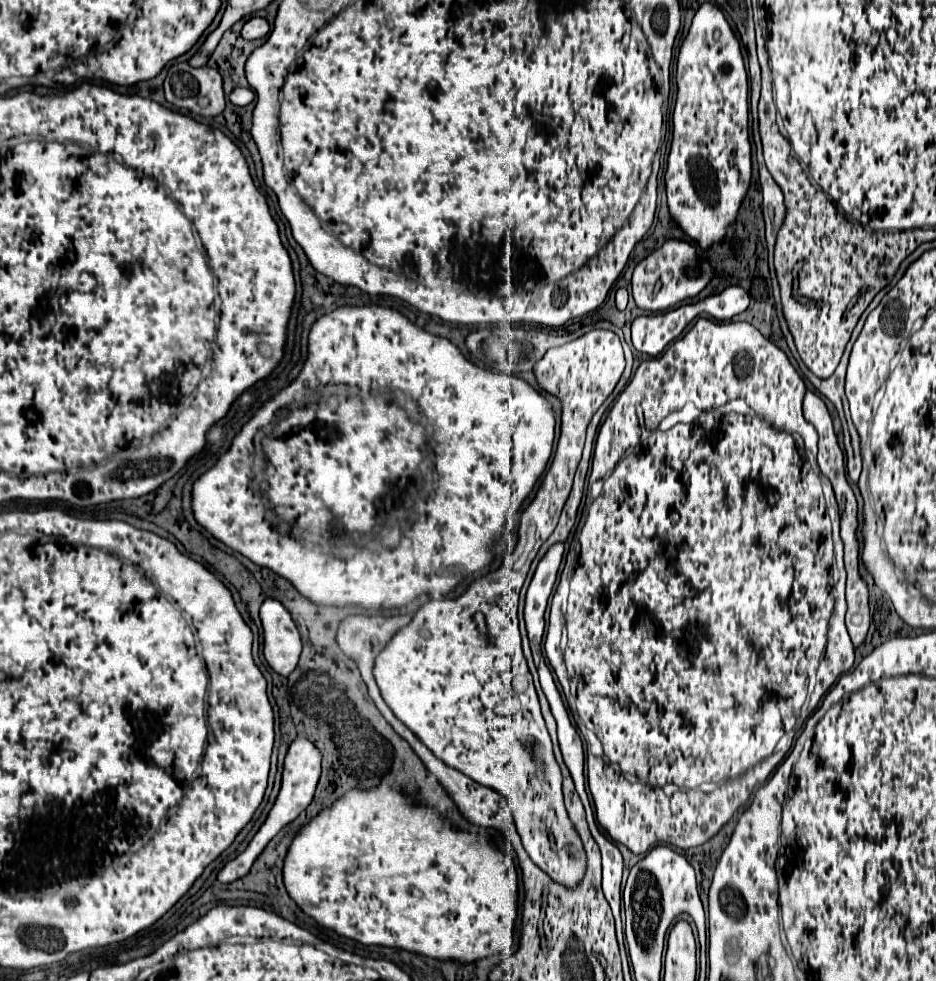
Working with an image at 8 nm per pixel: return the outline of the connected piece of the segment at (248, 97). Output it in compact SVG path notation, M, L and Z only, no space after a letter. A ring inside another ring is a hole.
M235 88L235 90L229 94L229 100L231 100L235 106L247 106L247 104L253 100L253 92L247 90L247 88Z

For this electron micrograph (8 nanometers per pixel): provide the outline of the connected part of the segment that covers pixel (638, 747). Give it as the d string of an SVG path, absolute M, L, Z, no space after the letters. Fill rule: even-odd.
M699 318L699 320L697 320L697 322L695 322L695 324L693 324L693 328L691 328L691 330L689 330L689 332L687 332L687 334L685 334L685 336L681 336L681 338L679 338L679 340L675 340L675 342L673 342L673 344L671 344L671 346L669 346L669 348L667 348L667 350L665 350L665 352L663 352L663 354L661 354L661 356L657 356L657 358L651 358L651 360L645 360L645 362L641 362L641 366L639 366L639 368L637 368L637 372L635 372L635 376L633 376L633 378L631 378L631 382L629 382L629 384L627 384L627 388L625 388L625 390L623 390L623 392L621 392L621 394L619 394L619 398L617 398L617 404L615 404L615 406L613 406L613 408L611 408L611 412L609 412L609 416L607 416L607 420L605 420L605 422L603 422L603 426L601 426L601 430L599 430L599 436L597 436L597 438L596 438L596 442L595 442L595 448L594 448L594 454L593 454L593 459L592 459L592 470L591 470L591 475L590 475L590 476L589 476L589 484L590 484L590 485L591 485L591 484L593 484L593 482L597 482L597 480L605 480L605 476L609 476L609 474L610 474L610 473L611 473L611 476L609 476L609 478L607 478L607 480L605 480L605 484L603 484L603 492L601 492L601 494L599 494L599 496L597 496L597 498L595 498L595 500L593 500L593 504L590 504L590 506L589 506L589 507L588 507L588 512L587 512L587 514L584 514L584 515L583 515L583 517L582 517L582 520L581 520L581 522L580 522L580 523L579 523L579 526L578 526L578 528L577 528L577 531L576 531L576 533L575 533L575 536L574 536L574 539L573 539L573 540L572 540L572 542L571 542L571 544L570 544L570 548L569 548L569 551L568 551L568 553L567 553L567 555L566 555L566 558L565 558L565 561L566 561L566 563L565 563L565 566L564 566L564 569L563 569L563 571L562 571L562 573L561 573L561 576L560 576L560 581L559 581L559 584L558 584L558 586L557 586L557 592L555 592L555 596L553 596L553 598L552 598L552 600L553 600L553 604L551 604L551 609L550 609L550 618L549 618L549 630L547 630L547 636L546 636L546 640L545 640L545 656L546 656L546 658L549 658L549 664L550 664L550 666L552 666L552 668L553 668L553 669L554 669L554 671L555 671L555 673L556 673L556 676L557 676L557 678L558 678L558 681L559 681L559 683L560 683L560 685L561 685L561 686L562 686L562 689L563 689L563 693L564 693L564 695L565 695L565 698L566 698L566 701L567 701L567 702L568 702L568 703L567 703L567 704L568 704L568 707L569 707L569 710L570 710L570 713L571 713L571 715L572 715L572 718L573 718L573 720L574 720L574 722L575 722L575 724L576 724L576 726L577 726L577 728L578 728L578 729L579 729L579 730L580 730L580 733L581 733L581 735L582 735L582 737L583 737L583 738L584 738L584 740L585 740L585 742L586 742L586 745L587 745L587 750L588 750L588 752L589 752L589 753L592 753L592 754L589 754L589 756L587 756L587 786L589 786L589 790L590 790L590 793L591 793L591 795L592 795L592 798L593 798L593 802L594 802L594 805L595 805L595 814L596 814L596 819L597 819L597 820L599 820L599 824L601 824L601 826L603 826L603 828L605 828L605 830L607 830L607 832L609 832L609 836L611 836L611 838L613 838L613 840L615 840L615 842L619 842L619 844L625 844L625 846L627 846L627 848L629 848L629 850L631 850L631 852L635 852L635 854L645 854L645 852L647 852L647 850L649 850L649 848L653 848L653 846L657 846L657 842L665 842L665 844L671 844L671 846L677 846L677 848L681 848L681 850L687 850L687 848L693 848L693 846L699 846L699 844L705 844L705 840L709 840L709 838L711 838L711 836L715 836L715 834L717 834L717 832L719 832L719 830L721 830L721 826L723 826L723 824L725 824L725 822L727 822L727 820L729 820L729 818L731 818L731 816L733 816L733 814L735 814L735 812L737 812L737 808L739 808L739 806L745 806L745 805L746 805L746 804L747 804L747 803L748 803L748 801L749 801L749 799L750 799L750 796L751 796L751 794L752 794L752 793L753 793L753 791L754 791L754 790L755 790L755 788L756 788L756 787L757 787L757 786L758 786L758 785L759 785L759 784L763 784L763 783L764 783L764 782L765 782L765 781L766 781L766 780L765 780L765 779L767 779L767 778L768 778L768 777L769 777L769 775L770 775L770 773L769 773L769 774L766 774L766 773L764 773L764 774L763 774L763 773L762 773L762 772L761 772L761 769L760 769L760 770L758 770L758 769L757 769L757 772L756 772L756 771L755 771L755 766L757 766L757 764L761 764L761 762L763 762L763 760L765 760L765 758L769 758L769 756L771 756L771 754L773 754L773 750L775 750L775 746L777 746L777 742L779 742L779 740L781 740L781 738L783 738L783 737L787 737L787 736L789 736L789 734L790 734L790 732L791 732L791 731L792 731L792 730L793 730L793 731L794 731L794 732L795 732L795 735L796 735L796 732L797 732L797 731L798 731L798 730L799 730L799 729L800 729L800 728L801 728L801 727L802 727L802 725L803 725L803 724L804 724L804 723L805 723L805 721L806 721L806 720L807 720L807 718L808 718L808 717L809 717L809 716L810 716L810 715L811 715L811 714L812 714L812 712L813 712L813 711L815 711L815 709L817 709L817 708L818 708L818 704L819 704L819 702L820 702L820 701L819 701L819 700L821 700L821 698L823 698L823 696L825 696L825 692L827 692L827 690L830 690L830 688L831 688L831 686L833 686L833 682L835 682L835 680L837 680L837 678L839 678L839 676L841 676L841 674L845 674L845 672L847 672L847 670L849 670L849 668L851 668L851 666L853 666L853 658L855 658L855 646L853 646L853 642L851 642L851 638L849 638L849 634L847 634L847 628L846 628L846 624L845 624L845 614L846 614L846 611L847 611L847 603L846 603L846 597L845 597L845 585L846 585L846 576L847 576L847 574L846 574L846 570L844 570L844 569L845 569L845 566L844 566L844 551L843 551L843 542L842 542L842 540L841 540L841 537L840 537L840 516L839 516L839 510L838 510L838 505L837 505L837 502L836 502L836 498L835 498L835 494L834 494L834 492L833 492L833 489L832 489L832 486L831 486L831 485L830 485L830 484L827 484L827 486L825 486L825 487L824 487L824 491L825 491L825 492L823 492L823 494L824 494L824 498L825 498L825 500L821 500L821 480L819 480L819 476L817 476L817 474L815 474L815 472L813 472L813 470L811 470L811 466L809 466L809 462L807 462L807 456L805 456L805 450L803 450L803 448L799 448L799 444L797 444L797 442L795 442L795 440L793 440L793 436L791 436L791 434L789 434L789 432L797 432L797 434L799 434L799 436L801 436L801 438L803 438L803 440L804 440L804 444L805 444L805 448L806 448L806 449L807 449L807 450L809 450L809 451L811 451L811 452L812 452L812 453L813 453L813 454L814 454L814 455L816 455L816 454L817 454L817 451L818 451L818 446L817 446L817 444L818 444L818 434L817 434L817 432L815 432L815 428L813 428L813 426L811 426L811 424L809 424L809 422L807 422L807 420L805 420L805 418L803 418L803 410L801 410L801 406L803 406L803 398L805 398L805 392L807 392L807 386L805 386L805 382L803 382L803 378L801 378L801 376L799 376L799 374L797 374L797 370L795 370L795 368L793 368L793 366L791 366L791 362L789 362L789 358L787 358L787 354L785 354L785 352L783 352L783 350L781 350L781 348L777 348L777 346L775 346L775 344L773 344L773 342L769 342L769 340L767 340L767 338L765 338L765 336L763 336L763 334L761 334L761 332L759 332L759 330L757 330L757 328L753 328L753 326L751 326L751 324L747 324L747 322L734 322L734 321L731 321L731 320L729 320L729 321L722 321L722 322L721 322L721 323L719 323L719 322L716 322L716 321L714 321L714 320L712 320L712 319L707 319L707 318ZM663 374L667 374L667 376L671 376L671 388L667 388L667 390L671 390L671 392L647 392L647 390L659 390L659 378L663 378ZM637 406L641 406L641 410L643 410L643 422L645 422L645 428L647 428L647 430L649 430L649 428L657 428L657 429L656 429L656 430L653 430L653 432L651 432L651 435L650 435L650 436L649 436L649 438L647 438L647 442L643 442L643 444L637 444L637 440L639 440L639 436L641 436L641 426L639 426L639 420L637 420L637 414L635 414L635 412L637 412ZM715 408L718 408L718 410L717 410L717 411L718 411L718 412L720 412L720 413L722 413L722 409L723 409L723 410L724 410L724 412L723 412L723 414L724 414L724 416L719 416L719 414L712 414L712 413L713 413L713 411L709 411L709 410L712 410L712 409L715 409ZM825 501L826 501L826 505L827 505L827 510L828 510L828 515L829 515L829 517L830 517L830 519L831 519L831 522L832 522L832 538L831 538L831 530L829 530L829 526L827 526L827 516L825 516ZM598 754L600 754L600 755L601 755L601 756L602 756L602 757L603 757L603 758L604 758L604 759L605 759L605 760L607 760L607 761L608 761L608 763L610 763L610 764L613 764L613 766L619 766L619 770L621 770L621 772L623 772L623 773L624 773L624 774L631 774L631 775L633 775L633 776L637 776L637 780L629 780L629 776L621 776L621 772L613 772L613 768L609 768L609 764L607 764L607 762L603 762L603 760L601 760L601 758L597 758L597 756L598 756ZM665 784L677 784L677 786L682 786L682 787L681 787L681 788L680 788L680 787L679 787L679 790L678 790L678 791L679 791L679 792L677 792L677 791L676 791L676 792L675 792L675 794L671 794L671 796L667 796L667 794L665 794L665 792L663 792L663 786L665 786Z

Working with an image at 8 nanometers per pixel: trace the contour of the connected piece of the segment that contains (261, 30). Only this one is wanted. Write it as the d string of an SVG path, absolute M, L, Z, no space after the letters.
M253 16L253 18L249 18L249 20L245 22L245 26L243 26L243 30L241 30L241 36L243 36L245 40L257 40L257 38L263 38L267 32L269 32L267 20L261 18L261 16Z

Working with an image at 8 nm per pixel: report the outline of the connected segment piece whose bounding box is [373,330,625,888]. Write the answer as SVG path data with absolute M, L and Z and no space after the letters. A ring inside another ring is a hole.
M593 330L593 332L589 332L589 334L585 334L585 336L581 336L581 338L577 338L577 340L573 340L573 342L569 342L569 344L565 344L565 346L559 346L559 348L551 348L551 350L547 350L547 354L533 366L533 374L535 374L535 378L537 378L537 384L545 390L545 392L549 392L551 396L555 396L559 402L561 402L561 436L559 436L559 442L557 442L557 450L555 450L555 456L553 456L553 462L551 462L551 466L547 468L547 472L545 472L545 476L543 476L543 482L541 482L541 486L539 486L539 490L537 490L537 494L535 494L535 498L533 498L533 502L521 512L521 520L519 520L519 538L514 548L509 547L508 543L506 543L507 539L505 540L506 549L503 554L503 566L499 566L499 568L495 568L495 570L491 570L491 572L487 572L485 576L481 576L481 578L477 578L477 580L473 580L469 586L467 586L467 590L461 594L461 596L457 596L457 598L443 598L443 600L427 600L425 604L421 604L419 606L419 610L413 614L413 618L411 618L411 622L407 624L407 626L403 626L403 628L399 628L393 636L391 636L391 640L387 642L387 646L379 652L379 656L375 658L375 666L373 666L373 676L375 676L375 680L377 680L377 686L379 686L379 690L381 690L381 696L383 696L383 700L387 702L387 706L395 712L395 716L397 718L401 718L403 720L403 724L409 728L409 730L413 730L417 736L419 736L419 740L421 742L425 742L425 746L427 748L431 748L431 752L439 758L439 760L443 760L447 766L453 766L455 770L459 770L459 772L463 772L463 774L467 774L469 778L473 778L475 782L479 782L479 784L483 784L483 786L489 786L489 788L495 788L497 792L501 792L507 800L509 800L509 806L513 808L513 814L515 814L515 822L517 822L517 830L519 830L519 836L521 836L521 840L523 840L523 846L525 846L525 850L527 850L527 854L531 856L531 860L545 872L545 874L549 874L551 876L551 880L555 880L555 882L559 882L559 884L563 884L563 886L567 886L567 888L575 888L579 882L581 882L581 878L585 876L585 848L583 848L583 842L581 842L581 838L579 838L579 834L577 834L577 830L575 830L575 824L569 820L569 816L567 816L567 810L565 810L565 804L563 804L563 794L561 794L561 768L559 768L559 764L557 764L557 760L555 760L555 756L553 756L553 746L551 746L551 738L549 738L549 732L547 732L547 726L545 726L545 720L543 720L543 716L541 716L541 708L539 708L539 699L537 696L537 692L535 688L533 688L533 680L531 680L531 674L529 674L529 668L527 668L527 662L525 662L525 656L523 656L523 650L521 650L521 634L519 634L519 620L517 620L517 602L519 602L519 590L521 590L521 586L523 586L523 582L525 582L525 576L527 576L527 572L529 572L529 568L531 566L531 562L533 562L533 558L535 558L535 554L539 552L539 548L541 548L541 544L549 538L549 534L555 530L555 526L557 526L557 520L559 520L559 514L561 514L561 508L564 507L565 500L569 496L569 492L571 492L572 484L573 484L573 476L575 476L575 472L577 470L577 464L579 464L579 460L581 460L582 452L583 452L583 442L585 442L585 428L587 428L587 424L589 424L589 420L593 418L593 414L597 412L597 408L605 402L605 398L613 392L613 388L617 386L617 382L619 382L619 378L621 378L621 374L623 374L623 368L625 368L625 358L623 358L623 348L621 348L621 342L619 342L619 338L617 338L617 334L615 332L611 332L611 330ZM515 676L527 676L529 678L529 686L527 686L527 690L525 692L515 692L513 690L513 678ZM507 698L517 698L519 700L519 708L515 710L515 712L511 712L511 714L499 714L497 712L497 706L501 704L501 702L505 702Z

